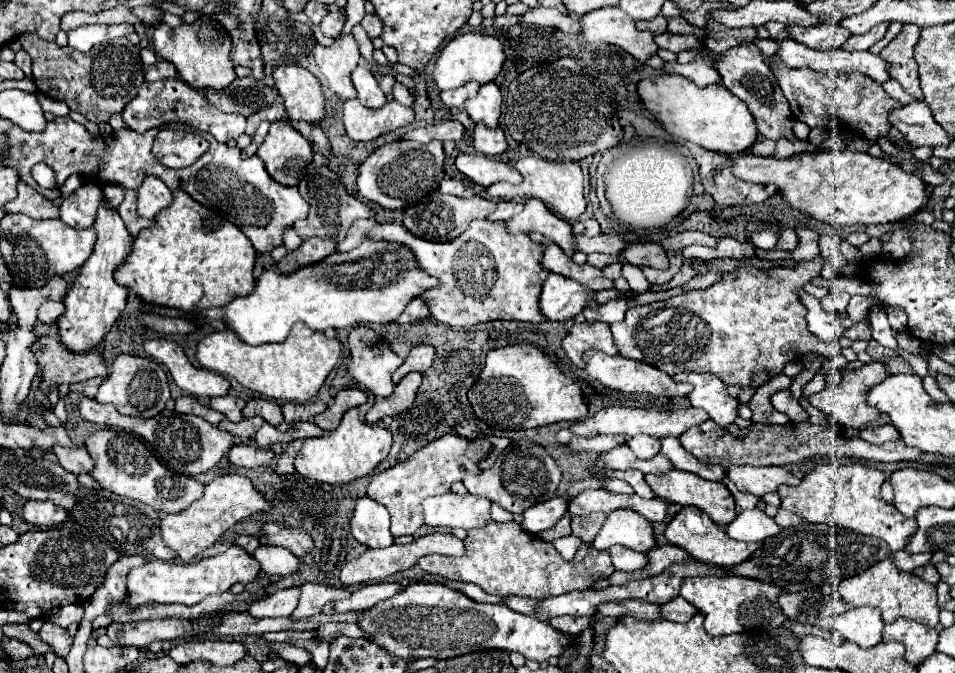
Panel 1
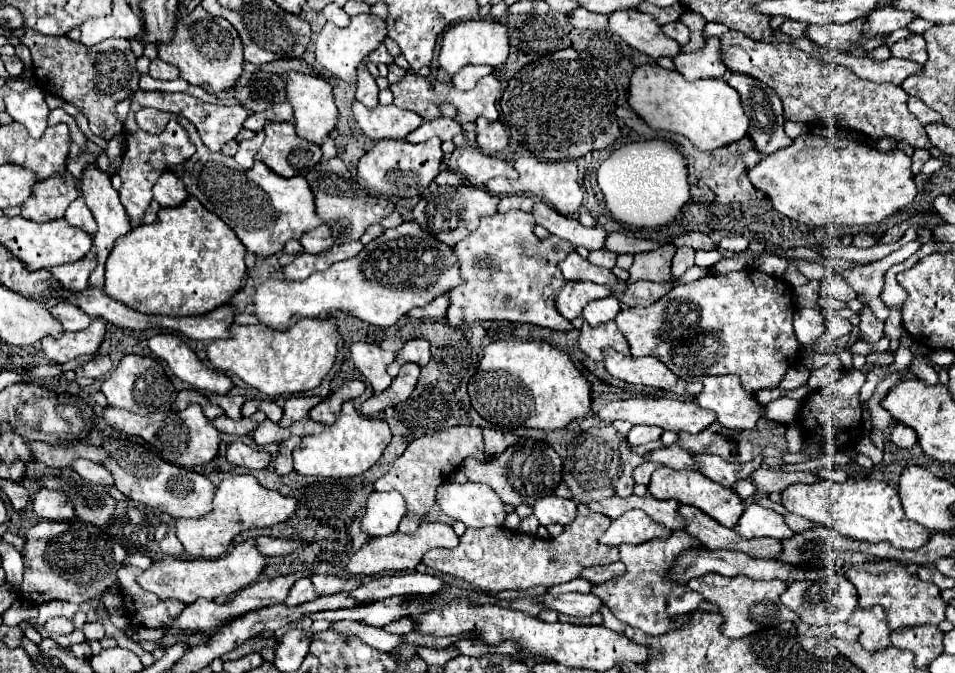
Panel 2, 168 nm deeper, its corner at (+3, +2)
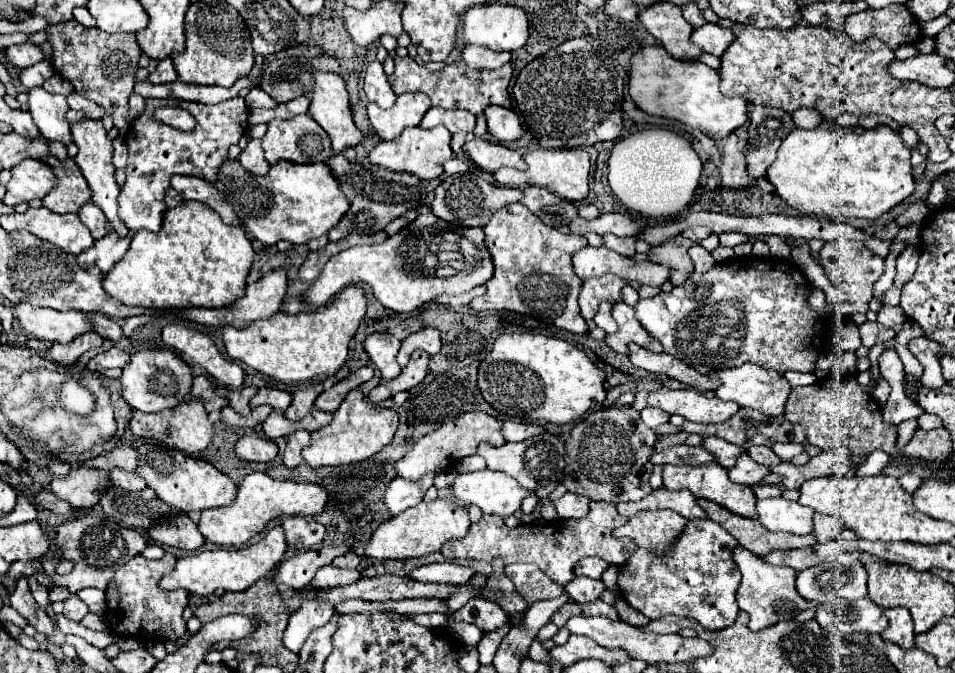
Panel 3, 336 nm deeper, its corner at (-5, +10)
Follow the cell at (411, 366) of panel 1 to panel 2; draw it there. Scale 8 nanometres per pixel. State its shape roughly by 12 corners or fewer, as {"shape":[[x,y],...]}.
{"shape":[[408,340],[388,366],[388,374],[398,376],[402,364],[426,366],[430,342]]}

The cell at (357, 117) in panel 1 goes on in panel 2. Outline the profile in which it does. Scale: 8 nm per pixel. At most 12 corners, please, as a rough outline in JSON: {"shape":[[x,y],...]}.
{"shape":[[394,104],[352,110],[370,140],[402,140],[422,116]]}

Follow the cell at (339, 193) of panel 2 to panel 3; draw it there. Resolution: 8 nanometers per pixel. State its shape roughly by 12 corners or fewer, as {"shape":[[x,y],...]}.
{"shape":[[342,154],[328,162],[348,212],[330,242],[376,234],[424,204],[424,182],[364,168]]}

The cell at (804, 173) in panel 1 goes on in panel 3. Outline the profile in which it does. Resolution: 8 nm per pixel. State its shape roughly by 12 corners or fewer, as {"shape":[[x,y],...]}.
{"shape":[[886,124],[782,140],[766,178],[806,216],[880,218],[916,188]]}

